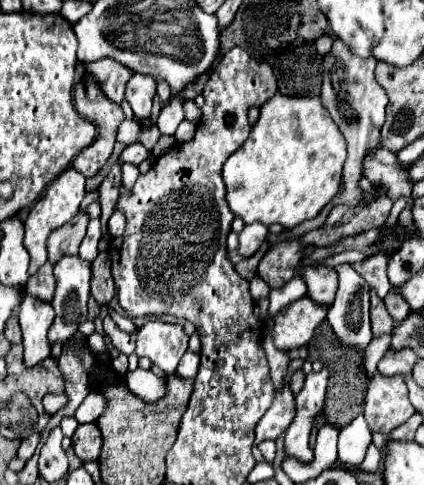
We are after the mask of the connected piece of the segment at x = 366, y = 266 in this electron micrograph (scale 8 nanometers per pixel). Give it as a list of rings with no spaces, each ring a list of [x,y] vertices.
[[[380,252],[362,262],[354,262],[352,266],[370,285],[370,289],[376,291],[376,295],[380,299],[386,297],[386,293],[392,289],[388,277],[386,277],[386,263],[388,263],[390,256],[384,252]]]

